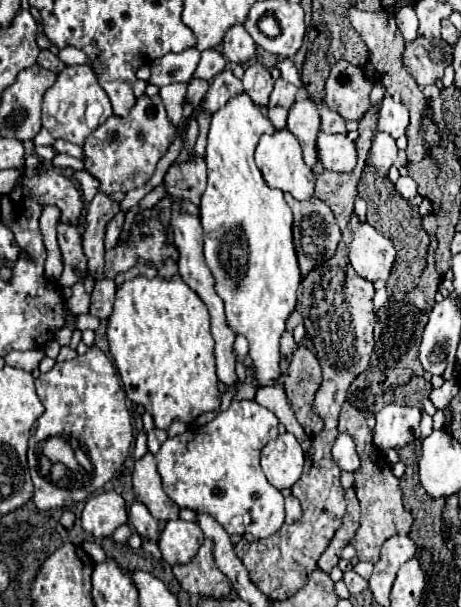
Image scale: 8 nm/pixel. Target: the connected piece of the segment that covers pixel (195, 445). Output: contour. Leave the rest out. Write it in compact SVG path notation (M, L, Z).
M232 400L230 408L224 410L224 412L220 412L212 422L208 422L208 424L196 428L196 430L186 430L184 434L180 434L180 436L176 436L176 438L168 438L168 440L162 444L160 452L156 454L156 460L158 460L158 472L160 472L162 482L164 482L164 492L166 492L180 508L190 508L190 510L194 510L194 512L206 512L206 514L210 514L212 518L216 518L216 520L224 526L224 530L226 530L228 534L246 534L246 532L250 532L254 538L268 538L268 536L272 536L274 532L278 532L278 528L284 524L284 496L280 494L278 488L274 488L274 486L266 480L266 476L264 476L264 472L262 472L262 468L260 468L260 452L262 452L262 448L264 448L270 440L274 440L276 436L278 436L278 418L276 418L268 408L260 406L256 400Z

